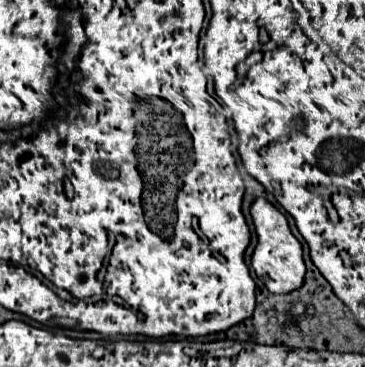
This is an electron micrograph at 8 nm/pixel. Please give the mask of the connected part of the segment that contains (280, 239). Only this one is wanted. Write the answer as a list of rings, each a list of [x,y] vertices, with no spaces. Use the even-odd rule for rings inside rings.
[[[257,198],[251,206],[251,216],[257,232],[257,246],[251,256],[251,268],[255,270],[259,282],[273,294],[285,294],[291,290],[297,290],[303,284],[305,276],[305,264],[301,256],[301,244],[299,240],[291,234],[287,218],[267,200],[267,198]]]

